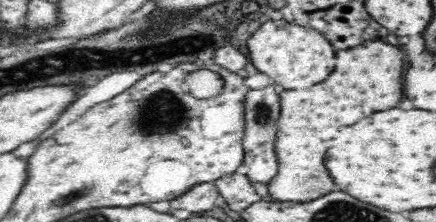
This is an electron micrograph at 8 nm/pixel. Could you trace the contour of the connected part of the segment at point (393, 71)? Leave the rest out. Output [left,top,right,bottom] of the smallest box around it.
[267,41,404,203]

